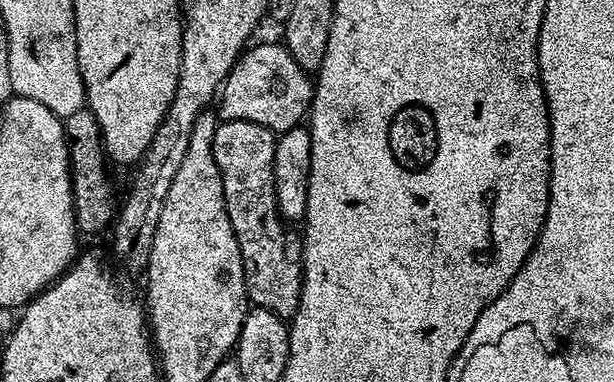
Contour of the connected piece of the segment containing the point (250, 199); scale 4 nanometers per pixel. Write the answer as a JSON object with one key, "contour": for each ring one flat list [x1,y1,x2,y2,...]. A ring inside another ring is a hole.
{"contour":[[231,120,218,125,213,137,213,155,223,180,227,216,239,240,245,289,249,292,250,303,289,320,301,299,301,271,294,259,292,262,285,255,285,246,281,243,283,224,277,212,273,180,276,143,274,131,263,124]]}

